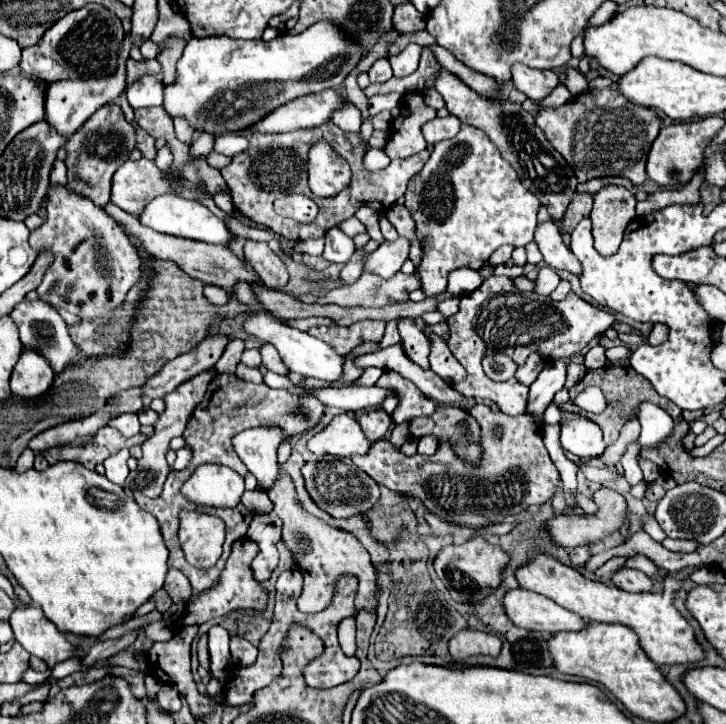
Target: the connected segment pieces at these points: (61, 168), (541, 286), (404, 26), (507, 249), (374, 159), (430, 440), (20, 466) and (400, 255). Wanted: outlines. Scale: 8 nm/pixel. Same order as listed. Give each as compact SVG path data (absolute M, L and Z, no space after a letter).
M55 162L53 166L53 172L51 172L51 182L53 184L59 184L59 186L65 186L65 180L67 180L67 168L63 162Z
M543 266L543 268L539 268L539 276L535 280L533 292L549 296L557 288L557 284L559 284L559 276L555 274L555 270L549 268L549 266Z
M405 2L405 4L401 4L401 8L395 8L393 28L395 28L399 34L425 30L425 16L419 14L411 2Z
M501 246L501 248L497 248L497 250L491 254L491 258L487 260L487 264L491 264L491 266L505 264L505 260L511 258L511 252L513 252L513 246Z
M369 148L367 154L365 154L365 168L367 170L381 170L389 162L391 162L389 156L383 150L379 150L379 148Z
M425 436L425 438L419 440L417 452L425 454L425 456L431 456L437 450L437 444L439 444L439 440L435 436Z
M25 448L25 452L23 452L23 456L17 460L17 466L15 466L15 470L21 474L21 472L27 472L27 470L31 470L33 468L33 458L35 458L35 452L31 452L29 448Z
M397 238L395 242L381 244L373 254L367 256L365 270L379 274L381 278L391 278L397 274L405 260L409 260L409 238Z

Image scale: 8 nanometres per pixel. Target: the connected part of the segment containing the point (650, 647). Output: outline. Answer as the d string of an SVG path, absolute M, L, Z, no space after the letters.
M539 554L531 564L523 566L517 572L517 580L521 588L539 592L551 600L555 600L559 606L579 614L583 620L593 622L605 622L605 624L623 624L637 632L643 650L649 654L649 658L657 666L675 666L675 664L697 664L705 658L705 650L699 646L695 638L695 630L691 624L679 614L679 610L673 604L676 591L683 586L683 581L691 573L701 566L687 566L683 570L673 573L664 581L662 594L655 592L643 592L643 594L629 594L621 592L613 584L593 582L579 574L577 570L559 564L555 558Z

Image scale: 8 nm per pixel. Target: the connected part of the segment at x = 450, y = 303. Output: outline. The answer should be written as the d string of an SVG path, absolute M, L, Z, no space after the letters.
M447 298L447 300L443 300L443 302L437 306L437 310L439 310L445 318L449 318L451 314L455 314L455 312L459 310L459 298Z

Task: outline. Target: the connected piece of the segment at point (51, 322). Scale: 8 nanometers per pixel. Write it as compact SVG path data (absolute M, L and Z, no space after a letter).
M23 300L19 302L13 312L11 312L15 324L19 324L19 332L21 332L21 342L23 346L27 348L33 348L37 352L41 352L49 364L53 366L55 372L61 372L67 362L77 354L77 346L71 342L71 336L67 332L67 324L65 320L57 314L57 310L53 310L49 304L45 302L29 302L29 300Z

